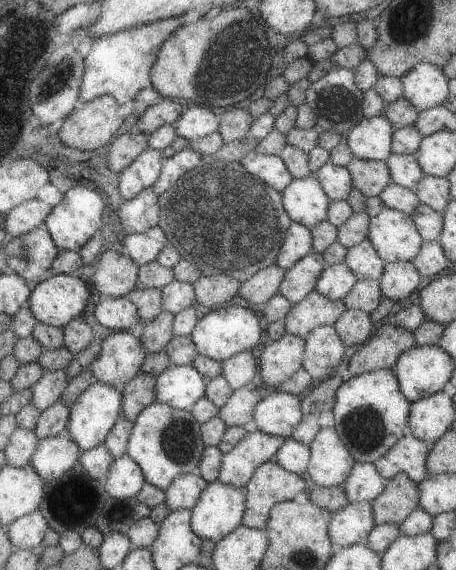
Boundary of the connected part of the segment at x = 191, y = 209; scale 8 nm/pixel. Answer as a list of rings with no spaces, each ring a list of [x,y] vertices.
[[[213,161],[209,164],[201,162],[195,168],[188,170],[179,178],[179,180],[173,184],[173,186],[162,192],[158,196],[158,207],[160,215],[158,218],[157,226],[165,233],[166,242],[175,247],[175,250],[179,253],[181,259],[187,259],[194,262],[197,265],[201,275],[215,275],[224,274],[233,277],[242,283],[247,280],[252,274],[255,274],[259,269],[272,265],[276,260],[276,254],[281,246],[282,240],[285,236],[286,228],[292,223],[292,220],[285,214],[282,205],[282,198],[280,193],[272,188],[269,188],[265,183],[261,182],[256,176],[251,176],[248,172],[243,170],[243,167],[237,163],[224,163],[221,161]]]

